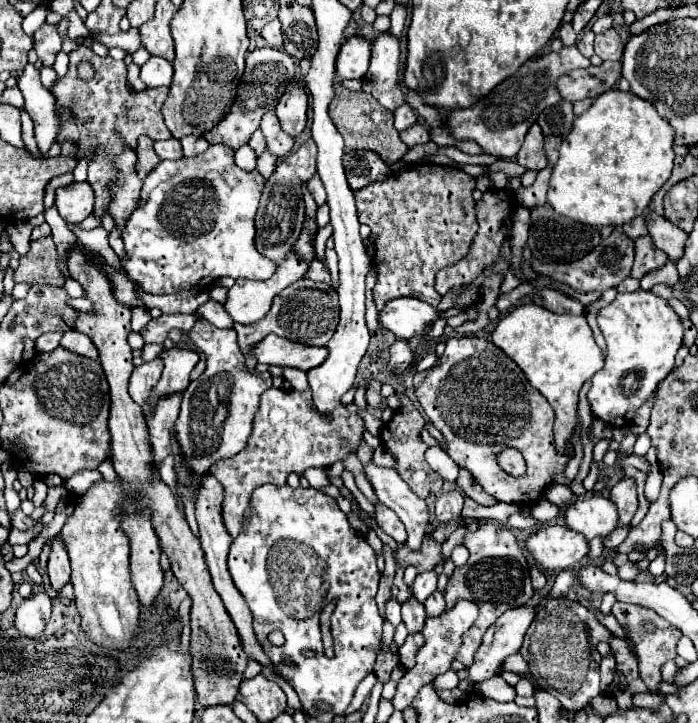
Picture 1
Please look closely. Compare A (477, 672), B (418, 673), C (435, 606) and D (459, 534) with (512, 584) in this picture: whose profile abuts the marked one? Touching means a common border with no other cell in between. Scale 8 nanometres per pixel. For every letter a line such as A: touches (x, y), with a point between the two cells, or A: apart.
A: touches (488, 628)
B: touches (474, 621)
C: touches (444, 600)
D: touches (464, 538)

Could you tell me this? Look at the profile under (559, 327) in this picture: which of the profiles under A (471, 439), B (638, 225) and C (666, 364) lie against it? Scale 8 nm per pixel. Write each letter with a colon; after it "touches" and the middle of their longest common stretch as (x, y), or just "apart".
A: touches (536, 390)
B: apart
C: touches (599, 370)

